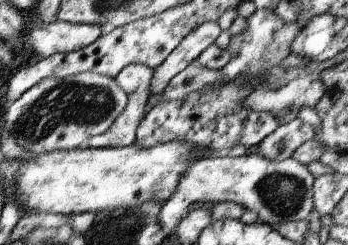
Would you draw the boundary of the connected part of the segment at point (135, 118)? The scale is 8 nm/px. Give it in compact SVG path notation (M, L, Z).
M126 65L124 69L120 69L120 73L114 79L126 91L128 103L102 135L82 141L80 149L118 149L134 145L136 127L146 115L144 105L150 97L148 89L152 73L154 71L146 65Z

